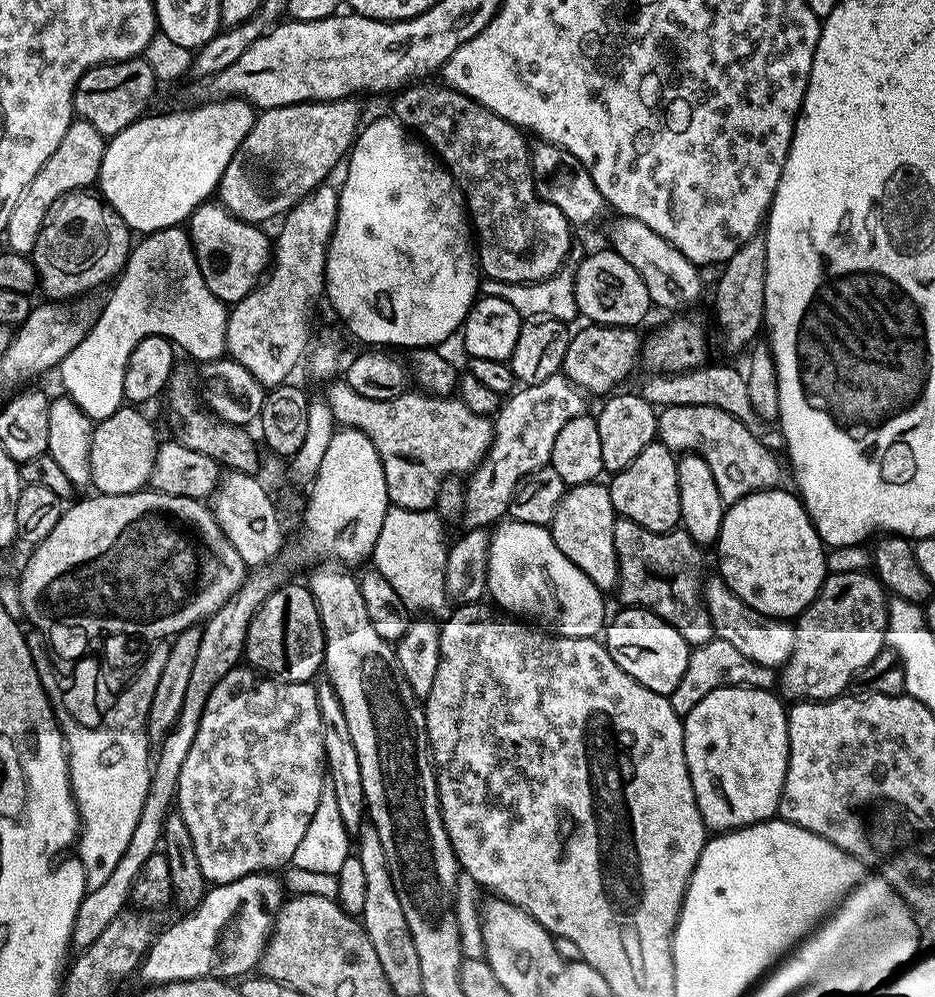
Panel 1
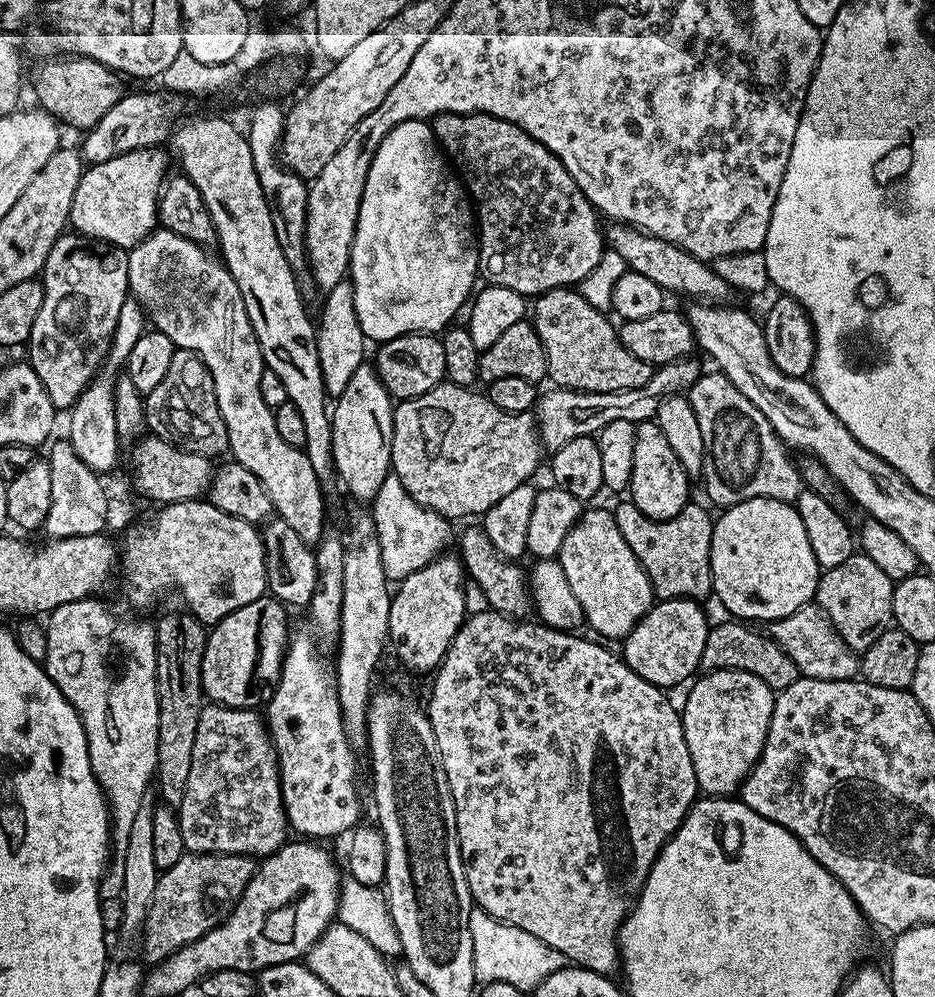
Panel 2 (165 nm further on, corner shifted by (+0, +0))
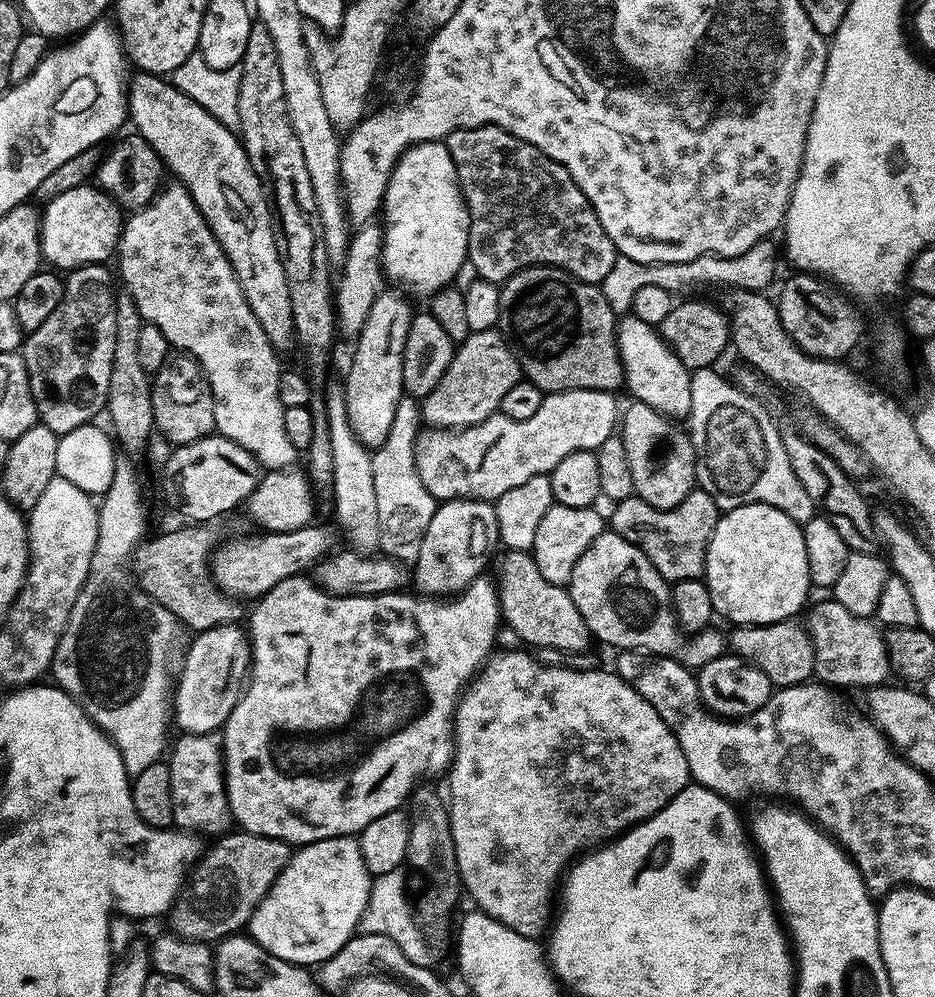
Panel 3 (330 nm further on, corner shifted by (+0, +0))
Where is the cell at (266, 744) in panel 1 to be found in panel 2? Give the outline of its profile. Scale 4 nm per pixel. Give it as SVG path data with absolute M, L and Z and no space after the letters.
M213 703L200 711L186 798L182 798L178 809L182 842L188 852L225 852L263 858L271 856L285 844L287 836L284 835L289 835L290 825L280 793L280 767L265 717L258 713L250 708L227 708L225 704Z

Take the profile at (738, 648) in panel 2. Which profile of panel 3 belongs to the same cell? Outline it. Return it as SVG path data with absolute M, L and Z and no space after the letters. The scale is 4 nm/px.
M795 619L779 620L773 624L745 624L733 627L730 632L730 648L735 655L746 662L758 666L770 678L776 688L792 688L813 679L814 646L803 623L796 624Z

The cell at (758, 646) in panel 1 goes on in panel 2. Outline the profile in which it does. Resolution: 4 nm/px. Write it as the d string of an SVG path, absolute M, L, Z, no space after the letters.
M815 602L802 605L794 610L794 614L775 621L771 628L772 639L786 650L786 654L790 654L801 677L809 676L815 680L851 680L860 671L860 656L836 633L836 627L828 613Z

